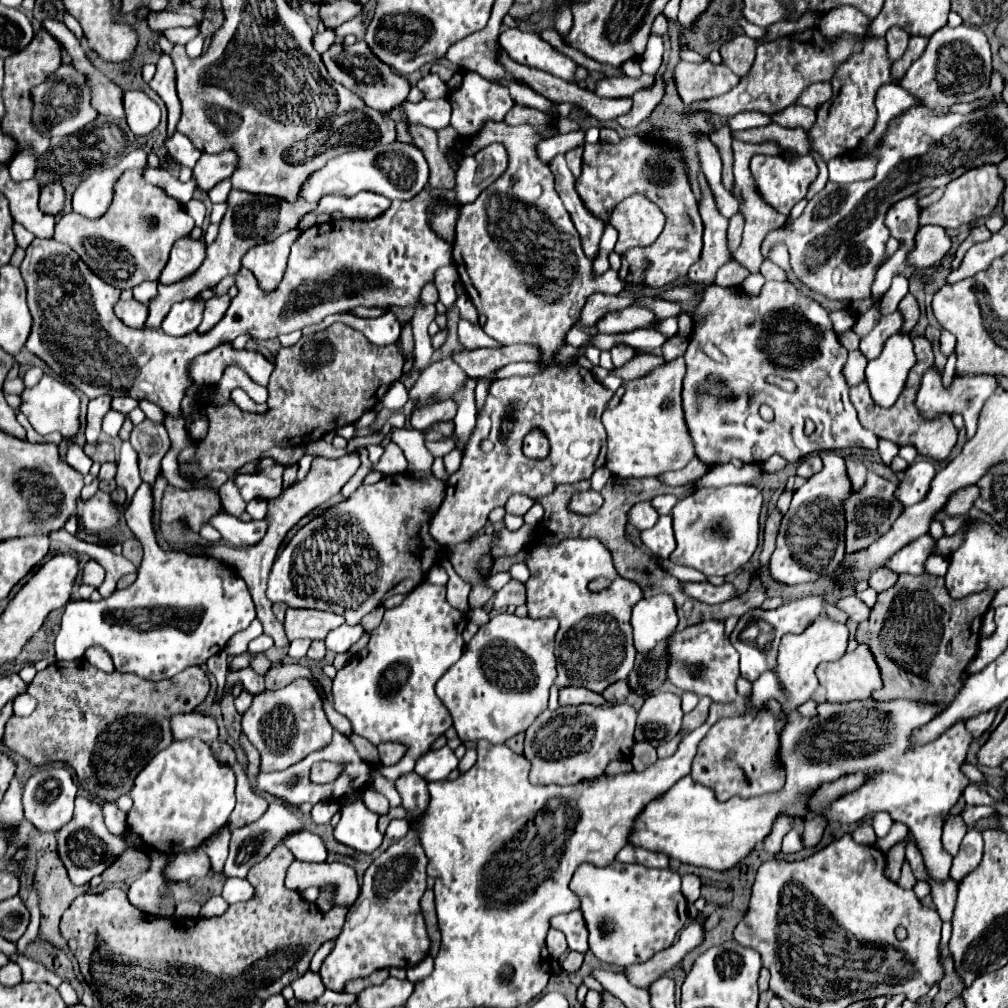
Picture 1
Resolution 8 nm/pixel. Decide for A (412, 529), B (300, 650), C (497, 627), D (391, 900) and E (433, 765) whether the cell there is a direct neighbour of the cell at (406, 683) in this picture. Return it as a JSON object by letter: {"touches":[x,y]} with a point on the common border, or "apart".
{"A":{"touches":[416,587]},"B":"apart","C":{"touches":[439,679]},"D":{"touches":[403,775]},"E":{"touches":[419,757]}}

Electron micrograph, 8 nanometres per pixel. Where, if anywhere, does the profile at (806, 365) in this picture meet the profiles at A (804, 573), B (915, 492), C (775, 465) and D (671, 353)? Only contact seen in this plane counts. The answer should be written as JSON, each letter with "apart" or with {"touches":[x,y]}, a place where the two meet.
{"A":{"touches":[831,450]},"B":"apart","C":{"touches":[772,455]},"D":{"touches":[687,347]}}

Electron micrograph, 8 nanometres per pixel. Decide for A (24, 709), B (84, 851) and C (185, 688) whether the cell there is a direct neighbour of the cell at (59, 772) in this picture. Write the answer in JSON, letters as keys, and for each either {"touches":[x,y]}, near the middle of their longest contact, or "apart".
{"A":"apart","B":{"touches":[72,813]},"C":{"touches":[68,766]}}

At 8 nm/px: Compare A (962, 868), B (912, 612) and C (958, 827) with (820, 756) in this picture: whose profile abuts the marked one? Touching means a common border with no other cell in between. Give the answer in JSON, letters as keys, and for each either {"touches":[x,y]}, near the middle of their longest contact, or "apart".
{"A":{"touches":[950,867]},"B":{"touches":[909,698]},"C":{"touches":[941,836]}}

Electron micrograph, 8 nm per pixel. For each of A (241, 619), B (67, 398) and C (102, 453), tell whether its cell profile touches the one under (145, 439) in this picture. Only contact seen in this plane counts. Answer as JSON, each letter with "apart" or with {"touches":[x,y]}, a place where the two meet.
{"A":{"touches":[148,484]},"B":"apart","C":"apart"}

